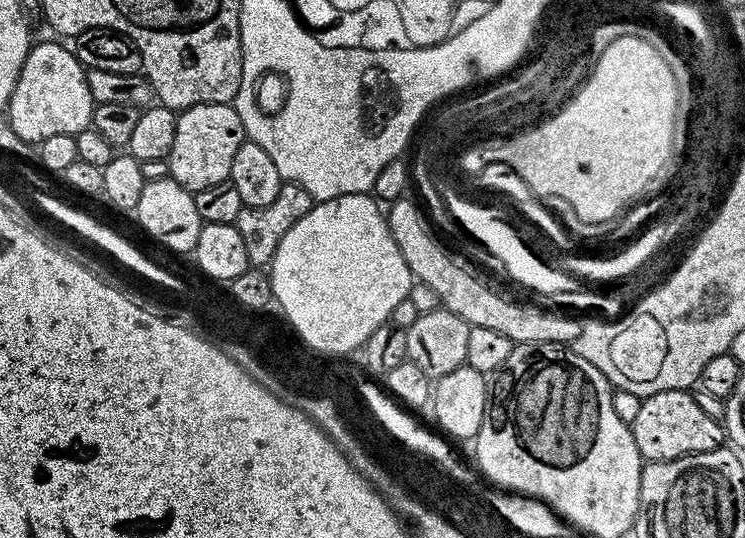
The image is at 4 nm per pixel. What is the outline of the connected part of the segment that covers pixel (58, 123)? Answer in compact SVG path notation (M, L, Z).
M55 39L33 43L26 54L26 62L22 62L22 70L18 74L18 82L10 94L10 102L6 109L6 123L9 128L24 140L25 145L38 146L46 138L54 138L54 134L78 135L83 128L92 122L93 102L86 69L80 63L71 47L63 48Z

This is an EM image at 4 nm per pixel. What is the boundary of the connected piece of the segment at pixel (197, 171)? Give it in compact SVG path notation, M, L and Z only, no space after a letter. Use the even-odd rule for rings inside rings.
M203 104L186 108L176 117L174 147L168 155L168 176L190 193L198 193L228 180L230 165L246 137L242 118L232 104Z

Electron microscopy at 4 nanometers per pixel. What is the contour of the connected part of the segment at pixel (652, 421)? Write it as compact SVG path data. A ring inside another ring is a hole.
M682 388L643 397L642 407L630 427L641 457L648 462L702 454L721 447L726 440L721 421L710 418L710 414L698 406L695 395Z

